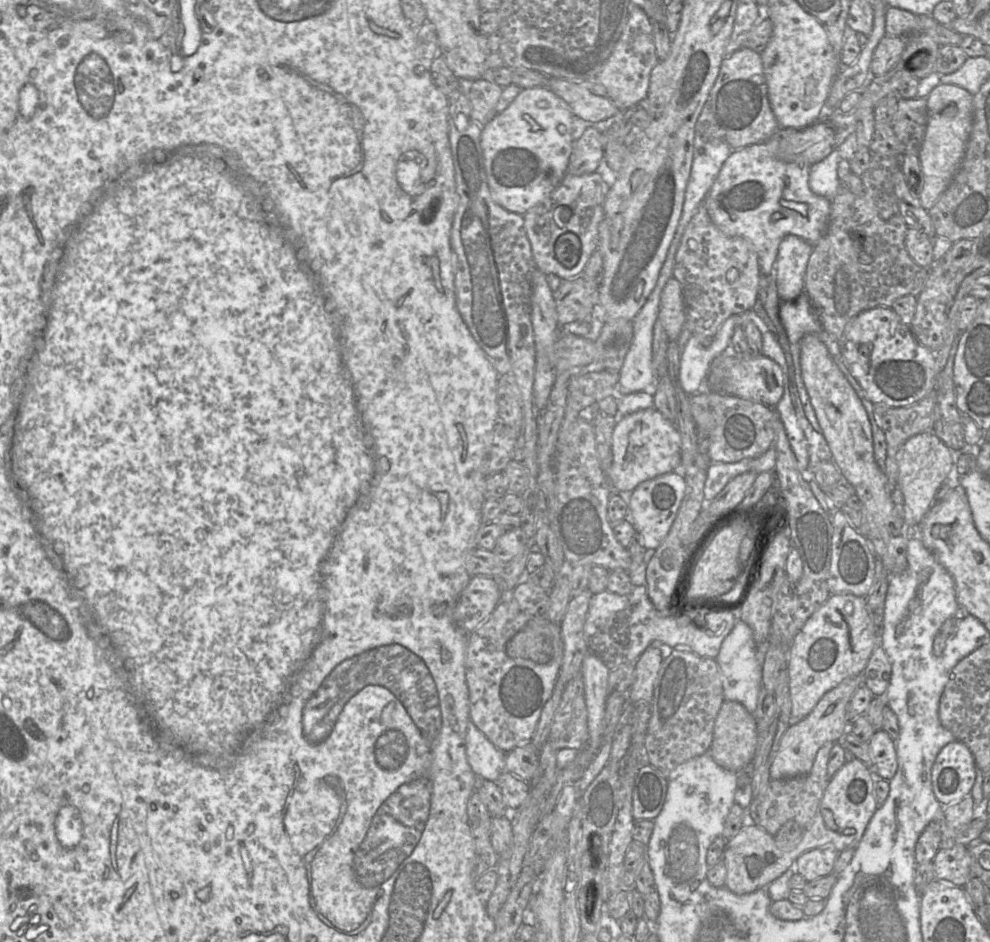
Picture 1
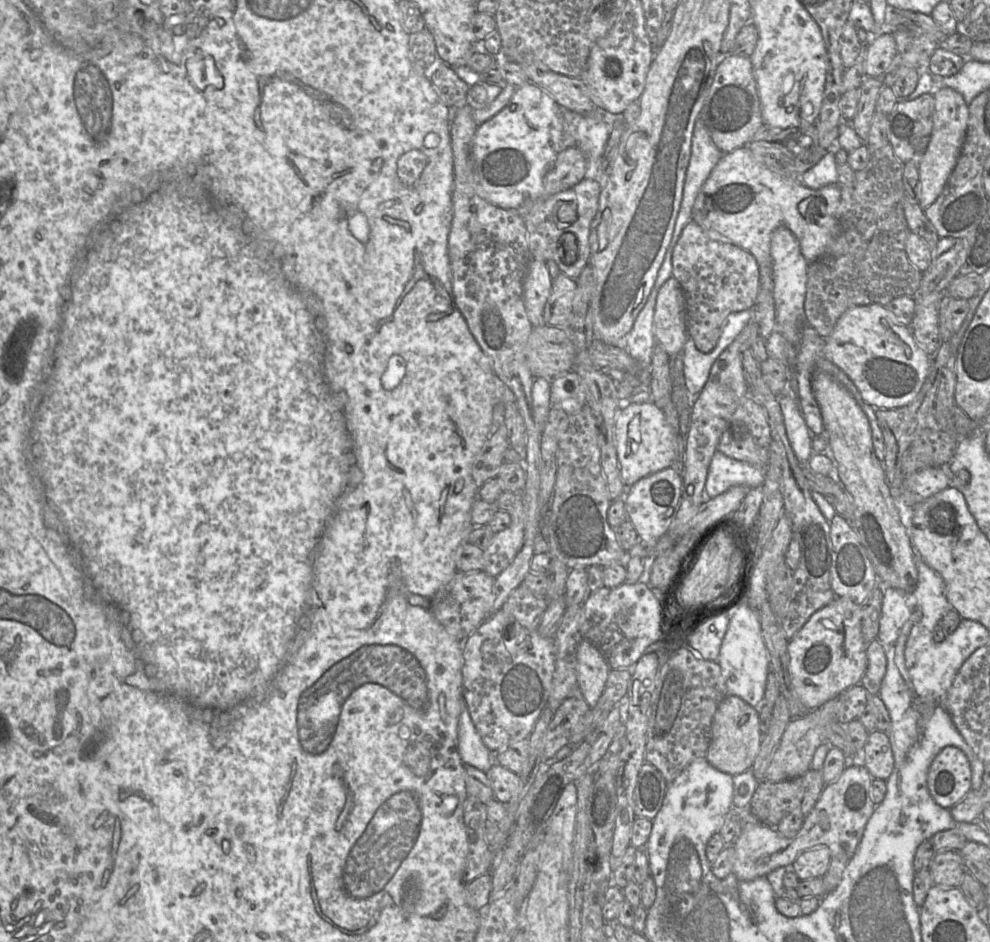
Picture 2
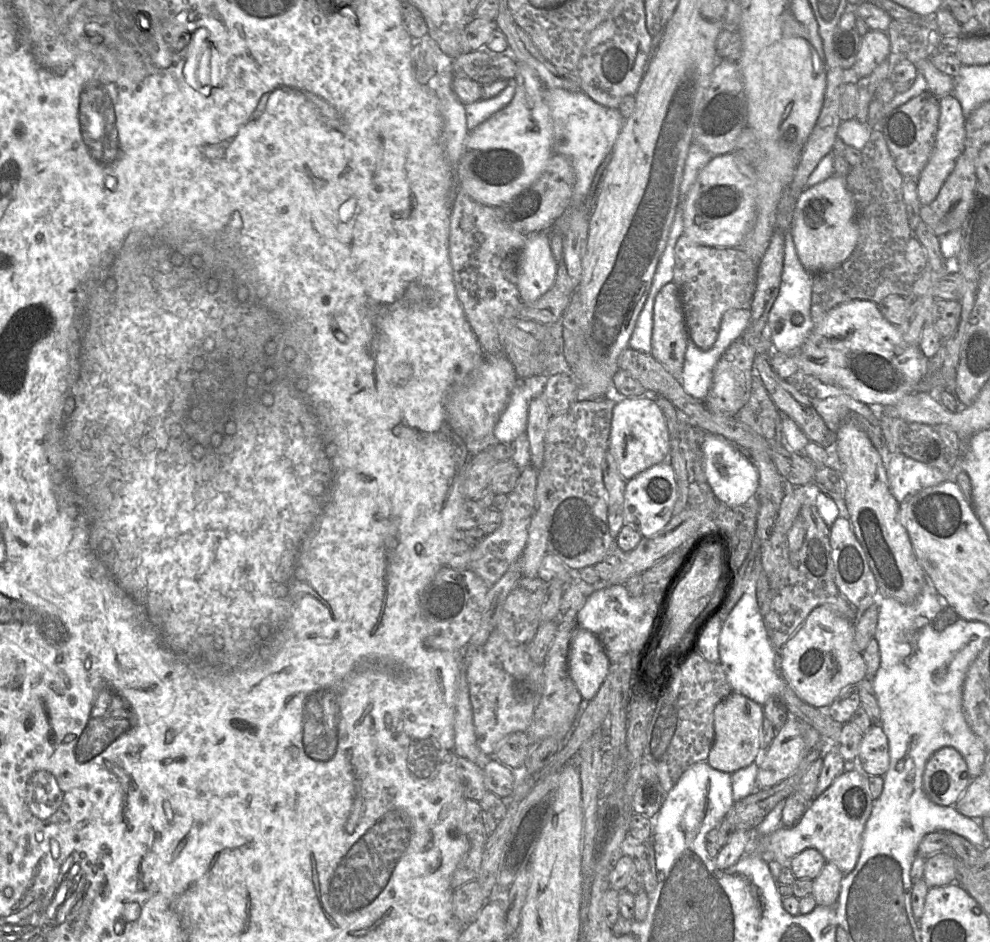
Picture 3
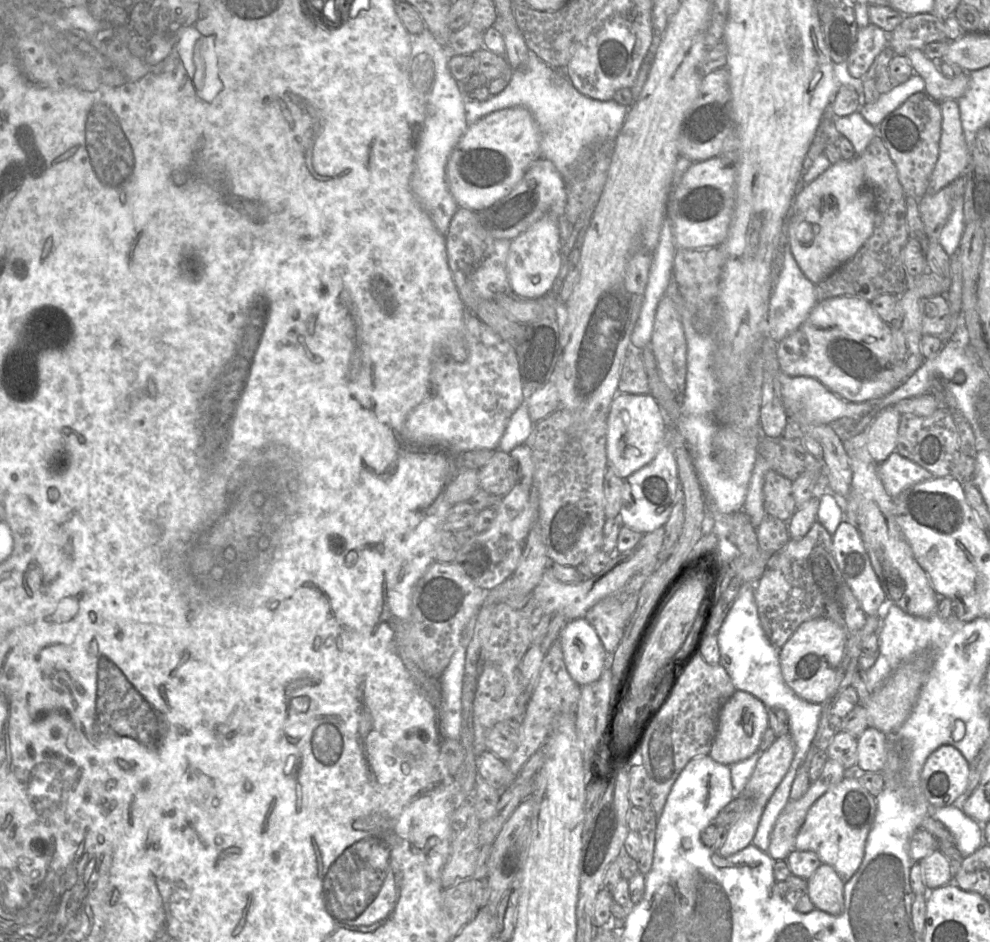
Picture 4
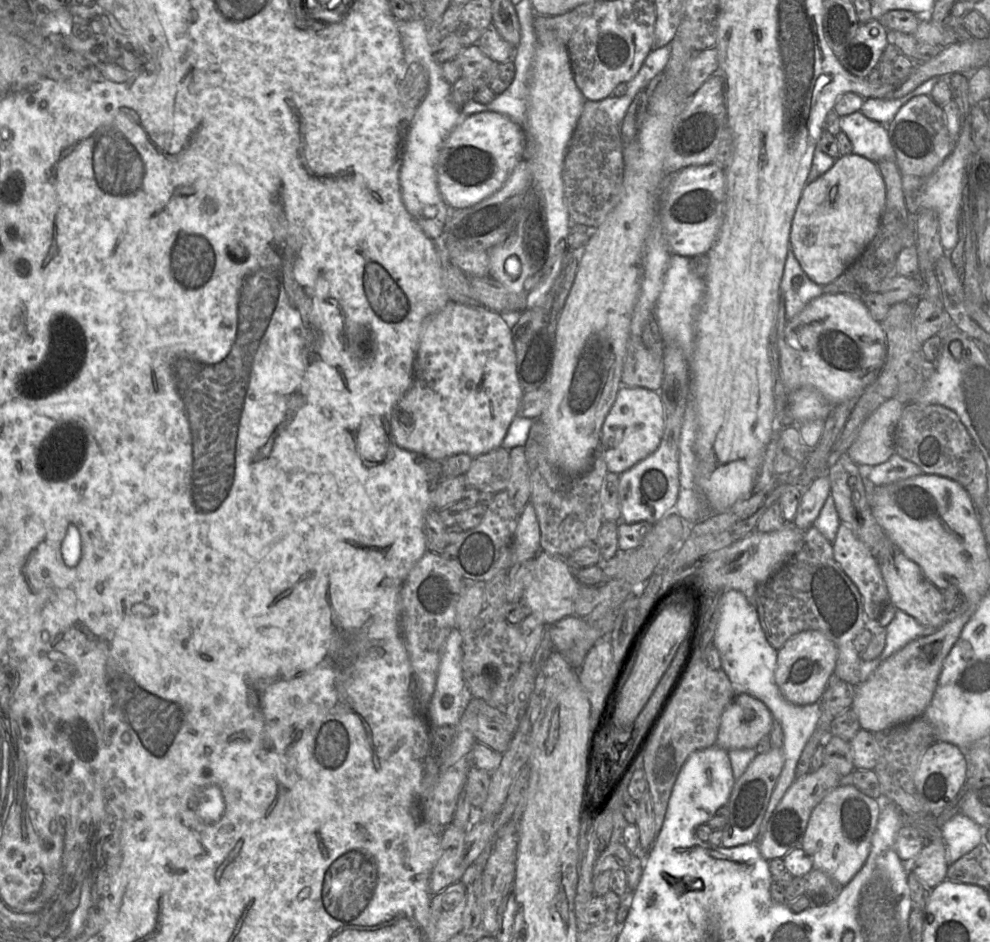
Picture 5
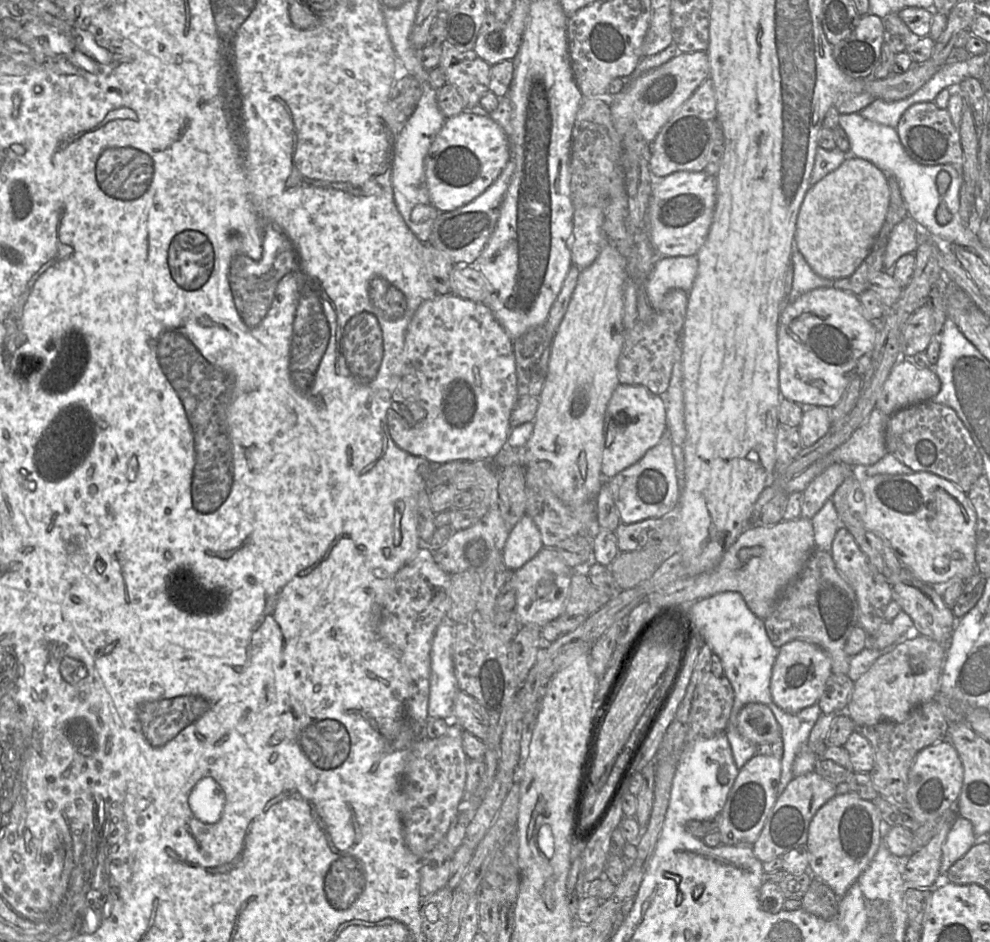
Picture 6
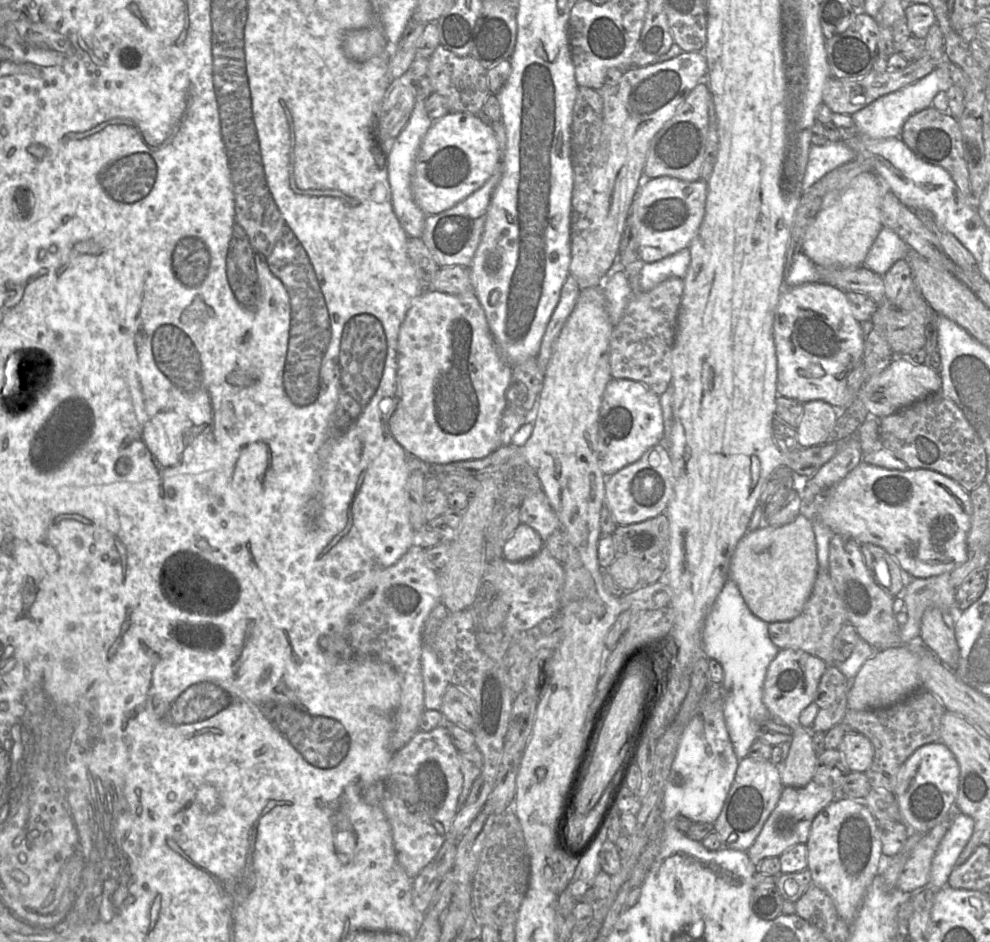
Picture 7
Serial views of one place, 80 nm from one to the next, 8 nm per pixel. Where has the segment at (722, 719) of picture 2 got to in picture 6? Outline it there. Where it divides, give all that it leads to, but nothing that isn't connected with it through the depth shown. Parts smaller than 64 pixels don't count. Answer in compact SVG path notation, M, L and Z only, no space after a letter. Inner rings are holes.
M748 703L737 716L739 733L755 744L773 744L781 738L780 726L769 708L762 703Z

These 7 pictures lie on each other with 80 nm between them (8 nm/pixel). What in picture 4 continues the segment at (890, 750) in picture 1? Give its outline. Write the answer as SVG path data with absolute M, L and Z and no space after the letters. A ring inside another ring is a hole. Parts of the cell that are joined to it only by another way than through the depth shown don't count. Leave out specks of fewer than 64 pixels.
M868 727L857 738L857 765L866 772L881 772L888 753L888 736L882 731Z

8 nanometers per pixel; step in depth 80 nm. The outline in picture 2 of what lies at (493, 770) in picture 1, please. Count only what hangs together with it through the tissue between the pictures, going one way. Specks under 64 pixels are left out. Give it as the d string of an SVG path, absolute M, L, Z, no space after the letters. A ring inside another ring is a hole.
M466 705L458 722L458 750L465 765L485 773L496 763L495 754L484 745Z

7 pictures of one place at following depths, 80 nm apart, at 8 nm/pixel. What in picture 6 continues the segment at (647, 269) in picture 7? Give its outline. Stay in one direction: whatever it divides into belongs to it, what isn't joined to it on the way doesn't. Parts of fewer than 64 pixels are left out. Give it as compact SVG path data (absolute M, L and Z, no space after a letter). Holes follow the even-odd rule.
M663 256L656 261L646 279L646 293L654 312L671 289L689 292L698 272L696 256Z

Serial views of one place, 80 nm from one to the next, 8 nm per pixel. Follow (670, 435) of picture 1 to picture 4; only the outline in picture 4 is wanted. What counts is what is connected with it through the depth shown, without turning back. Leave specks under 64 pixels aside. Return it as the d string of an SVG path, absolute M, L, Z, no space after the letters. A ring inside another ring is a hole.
M617 393L608 410L607 426L608 465L622 479L648 465L666 443L665 411L650 394Z

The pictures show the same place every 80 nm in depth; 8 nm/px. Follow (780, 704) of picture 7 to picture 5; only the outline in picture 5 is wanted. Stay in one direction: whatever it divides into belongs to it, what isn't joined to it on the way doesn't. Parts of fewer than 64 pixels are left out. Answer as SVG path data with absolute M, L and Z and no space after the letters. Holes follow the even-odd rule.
M804 630L790 637L778 650L775 681L783 697L797 705L818 703L828 686L837 660L837 648L816 630Z

